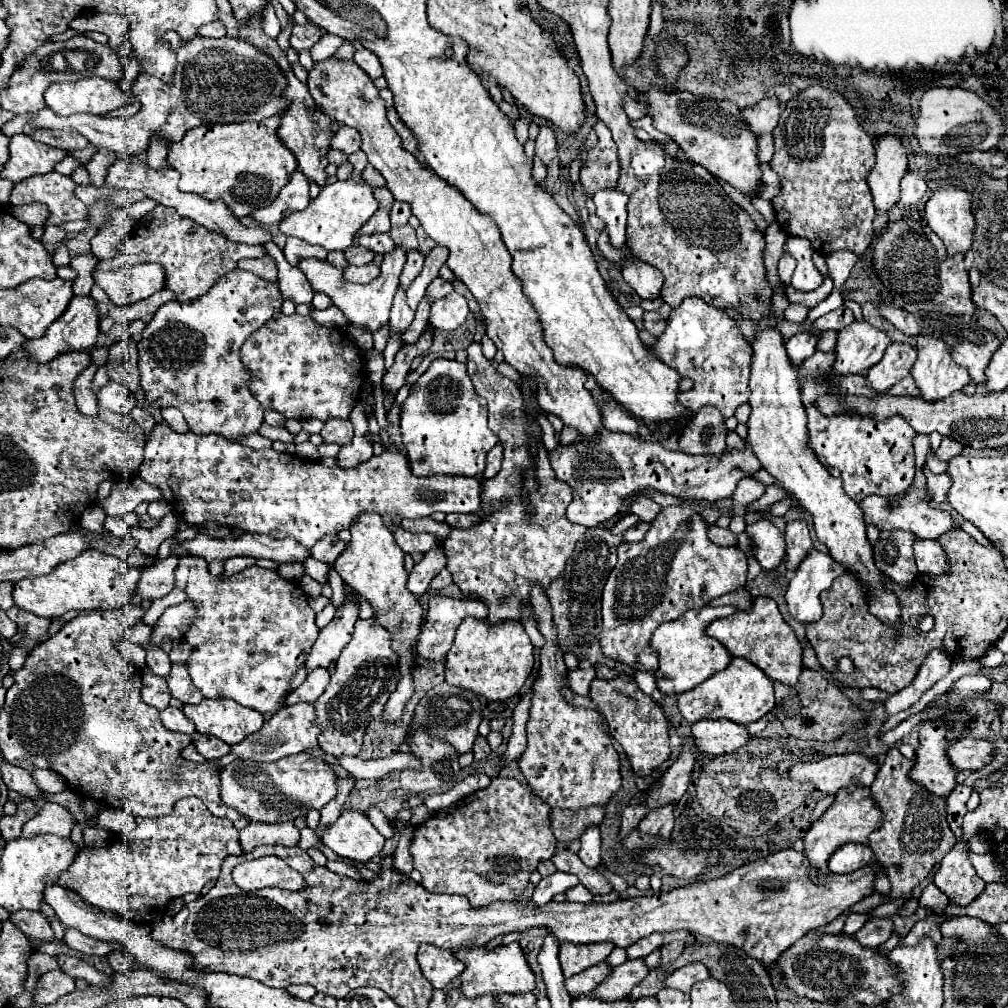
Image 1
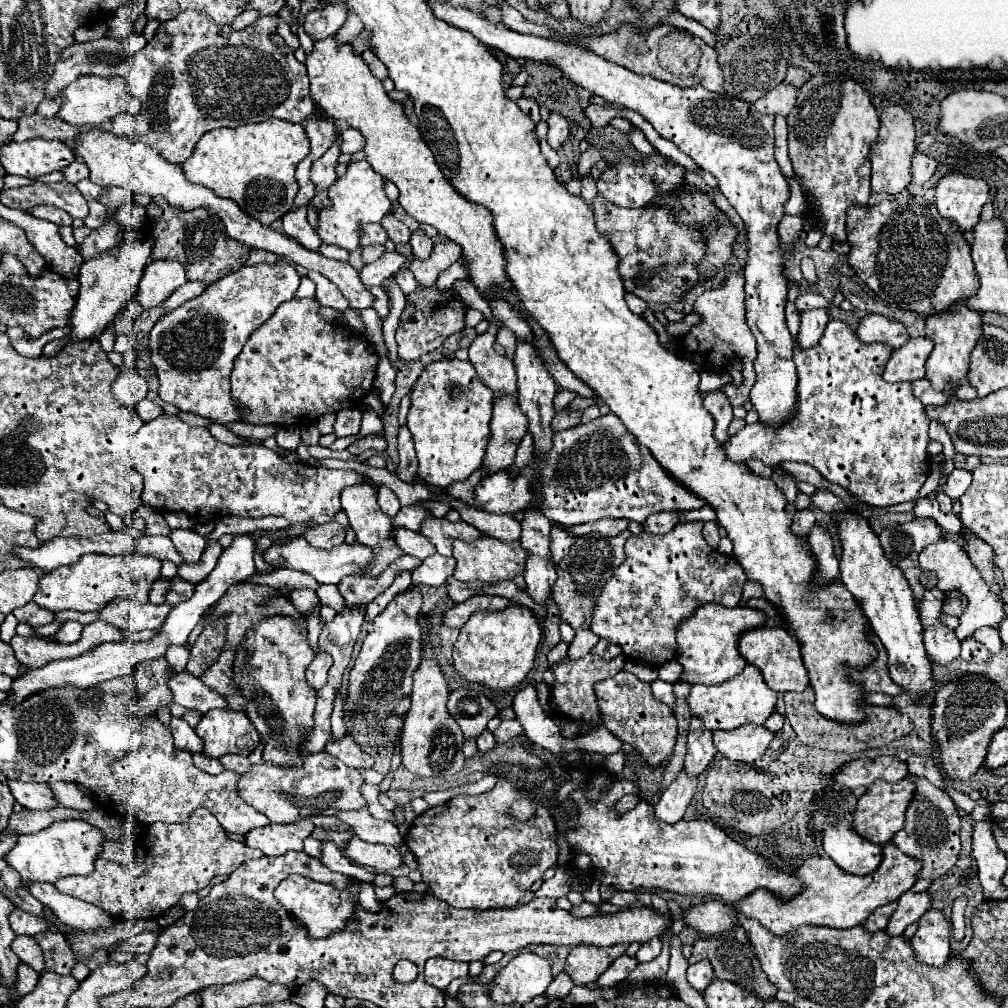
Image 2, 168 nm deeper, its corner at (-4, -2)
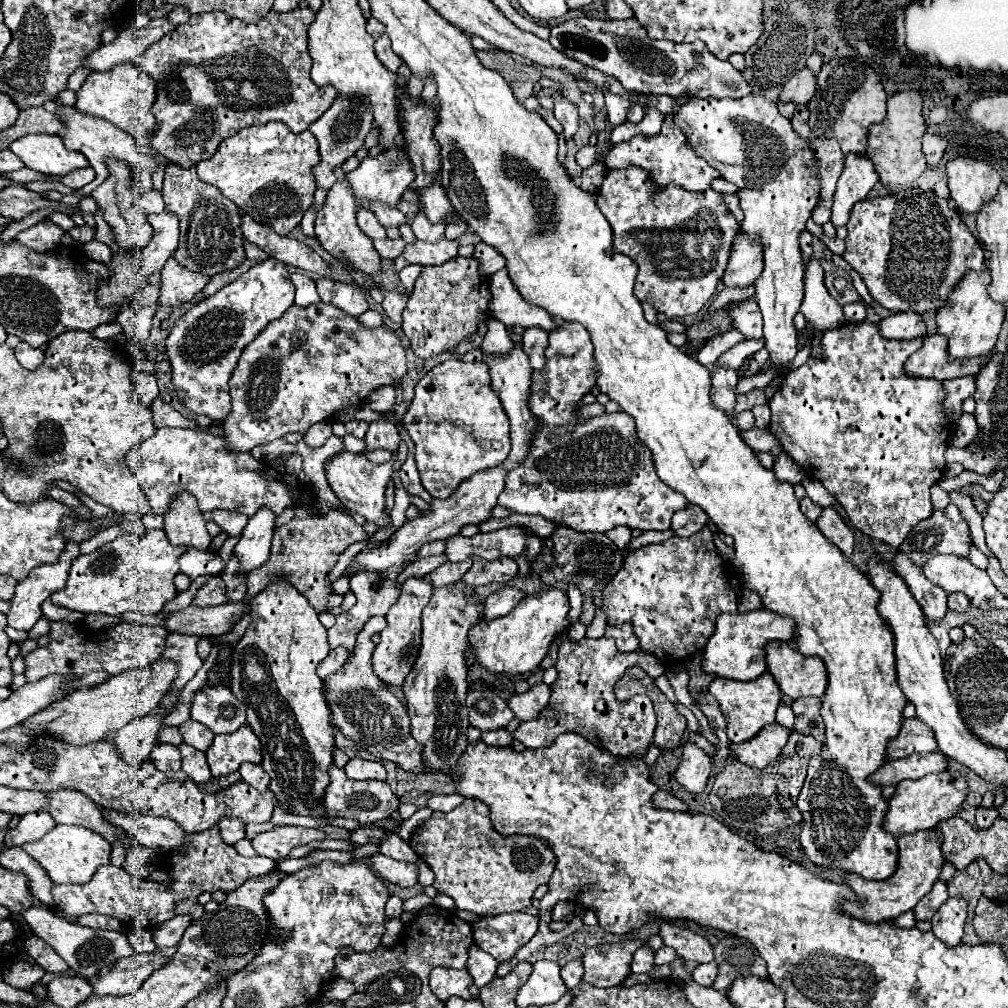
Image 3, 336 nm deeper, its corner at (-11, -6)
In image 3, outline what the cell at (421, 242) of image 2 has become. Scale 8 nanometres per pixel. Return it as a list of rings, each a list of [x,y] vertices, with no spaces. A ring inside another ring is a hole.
[[[418,212],[416,220],[410,226],[416,238],[426,240],[426,242],[438,242],[444,236],[444,228],[446,228],[446,224],[430,224],[426,216],[422,216],[422,212]]]

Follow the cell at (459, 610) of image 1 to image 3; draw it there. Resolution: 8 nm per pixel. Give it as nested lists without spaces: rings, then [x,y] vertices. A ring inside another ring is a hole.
[[[502,588],[502,590],[490,594],[482,602],[484,610],[482,610],[480,620],[492,620],[498,616],[506,616],[522,598],[524,598],[524,592],[518,588]]]

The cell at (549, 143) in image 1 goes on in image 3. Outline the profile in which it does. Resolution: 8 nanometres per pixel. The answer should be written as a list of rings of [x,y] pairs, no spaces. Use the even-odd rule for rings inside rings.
[[[558,98],[556,106],[554,106],[554,116],[564,126],[564,138],[570,140],[578,130],[578,110],[576,110],[576,106],[572,102],[568,102],[566,98]]]

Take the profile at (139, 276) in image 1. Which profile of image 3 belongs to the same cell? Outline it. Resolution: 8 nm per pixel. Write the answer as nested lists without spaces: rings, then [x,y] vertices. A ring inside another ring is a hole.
[[[170,258],[164,264],[160,276],[162,276],[160,294],[158,294],[160,306],[180,306],[192,300],[210,280],[208,276],[198,276],[182,268],[174,258]]]

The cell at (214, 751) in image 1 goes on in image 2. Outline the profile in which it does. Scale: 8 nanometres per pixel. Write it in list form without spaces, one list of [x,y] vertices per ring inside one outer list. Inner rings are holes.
[[[231,754],[223,756],[223,758],[221,758],[221,764],[223,764],[227,770],[233,770],[233,772],[237,772],[237,774],[249,772],[249,768],[251,768],[251,762],[249,762],[247,758],[243,758],[243,756],[231,756]]]

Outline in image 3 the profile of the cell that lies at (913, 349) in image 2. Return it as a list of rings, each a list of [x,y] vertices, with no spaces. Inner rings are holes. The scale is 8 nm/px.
[[[940,334],[926,336],[922,348],[914,352],[904,362],[904,374],[912,378],[932,378],[932,380],[948,380],[958,376],[976,374],[988,358],[982,360],[946,360],[946,338]]]

